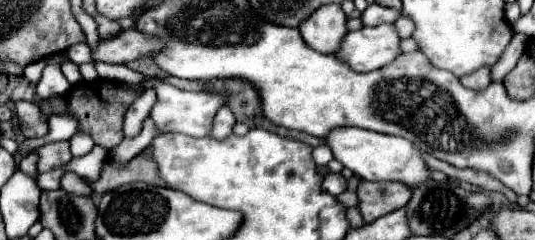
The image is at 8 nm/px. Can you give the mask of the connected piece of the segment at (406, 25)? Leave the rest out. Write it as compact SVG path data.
M404 16L400 17L395 22L395 27L401 39L406 39L411 37L415 29L413 21L411 21L411 19Z

